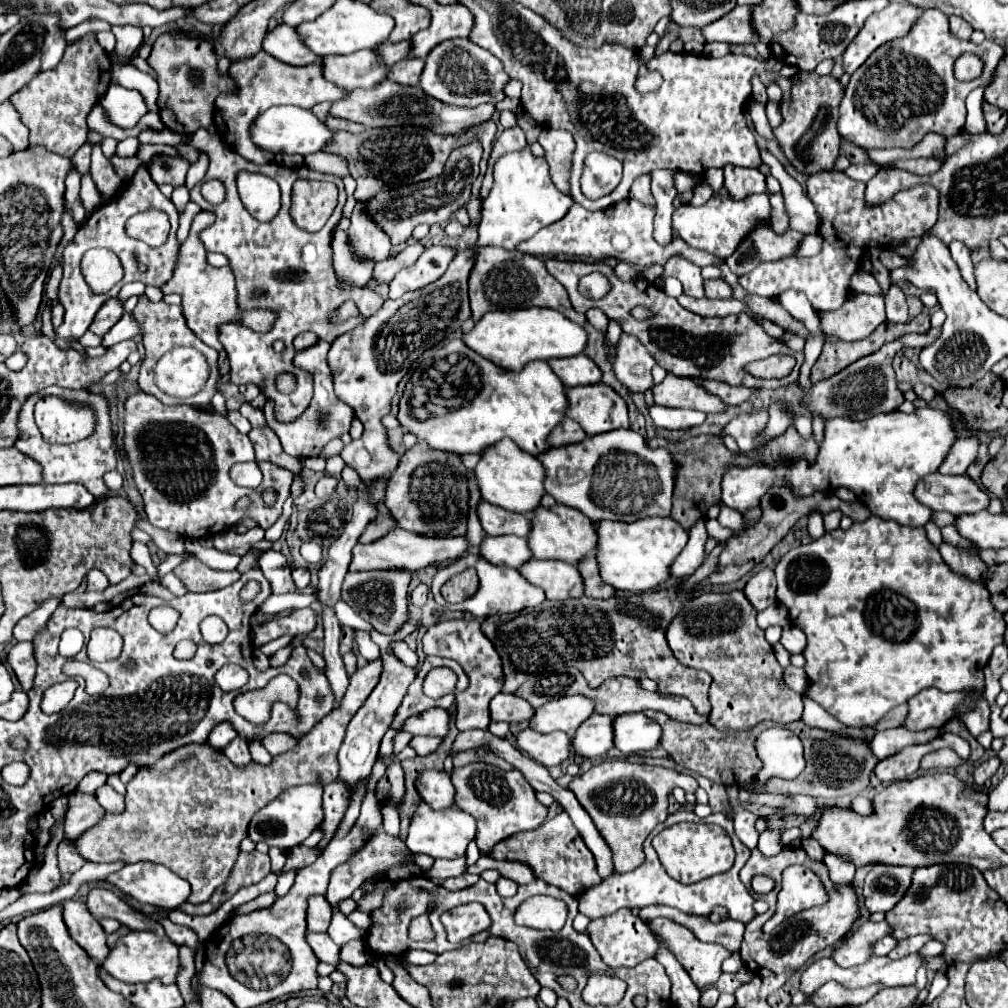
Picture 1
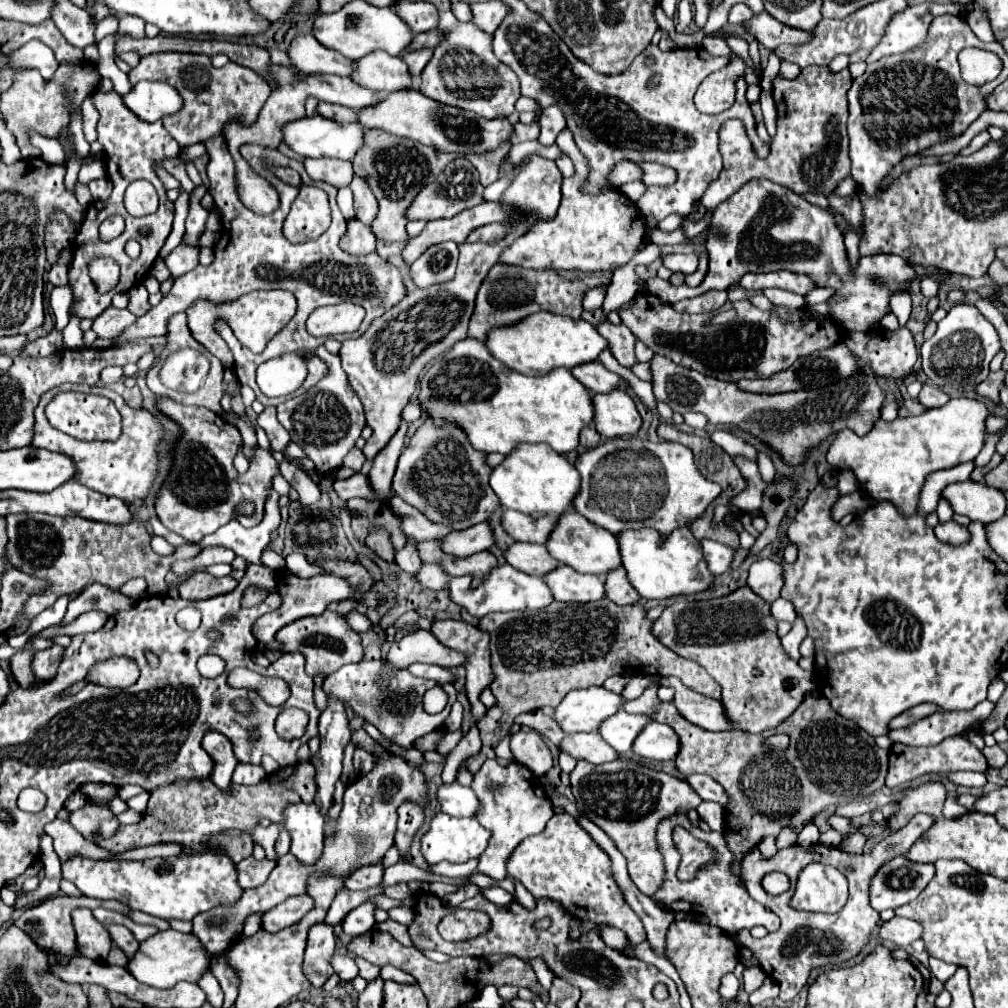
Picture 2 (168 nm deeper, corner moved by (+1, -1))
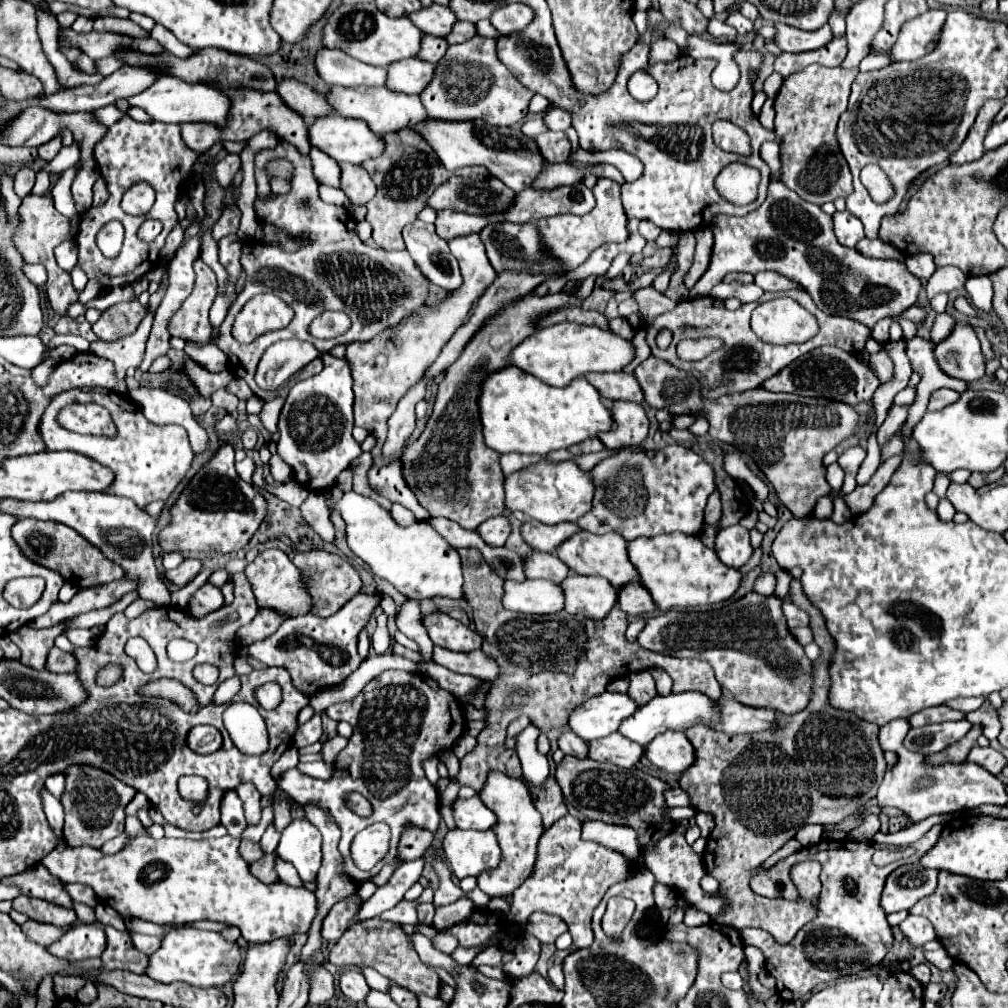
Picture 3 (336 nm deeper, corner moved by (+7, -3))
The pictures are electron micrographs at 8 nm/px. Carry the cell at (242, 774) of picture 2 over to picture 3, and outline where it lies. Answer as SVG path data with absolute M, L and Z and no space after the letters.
M238 784L236 794L244 802L244 812L246 812L248 824L256 824L260 820L260 812L262 812L258 790L254 788L254 784Z

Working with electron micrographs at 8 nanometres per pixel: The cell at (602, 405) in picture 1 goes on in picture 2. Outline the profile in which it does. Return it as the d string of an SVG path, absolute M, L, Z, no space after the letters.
M612 390L612 394L596 394L594 404L596 404L594 424L604 440L634 436L640 430L642 418L628 392Z

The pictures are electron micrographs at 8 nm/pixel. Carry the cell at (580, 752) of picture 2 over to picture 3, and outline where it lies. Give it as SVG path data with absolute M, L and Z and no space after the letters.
M618 732L604 736L602 740L590 740L588 748L590 748L590 756L588 756L590 760L612 762L622 768L632 768L644 754L644 746L626 740Z

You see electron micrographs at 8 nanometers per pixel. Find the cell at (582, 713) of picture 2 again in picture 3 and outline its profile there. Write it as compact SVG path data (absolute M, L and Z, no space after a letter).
M602 692L578 706L568 718L568 728L574 730L582 740L608 736L618 730L620 722L636 712L636 702L628 694Z

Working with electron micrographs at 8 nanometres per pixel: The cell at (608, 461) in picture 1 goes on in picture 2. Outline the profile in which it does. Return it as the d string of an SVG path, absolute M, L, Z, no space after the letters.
M616 438L608 440L592 450L586 450L574 462L582 476L582 488L576 496L574 508L592 524L610 530L612 534L620 534L622 530L638 530L638 528L654 528L660 534L670 534L674 528L690 526L696 518L700 518L712 500L718 498L722 488L704 478L694 462L692 450L676 442L660 442L654 444L642 438Z

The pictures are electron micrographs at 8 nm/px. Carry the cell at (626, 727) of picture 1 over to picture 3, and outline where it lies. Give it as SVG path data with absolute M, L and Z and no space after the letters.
M662 732L646 748L646 758L660 770L680 774L694 762L692 744L682 732Z

